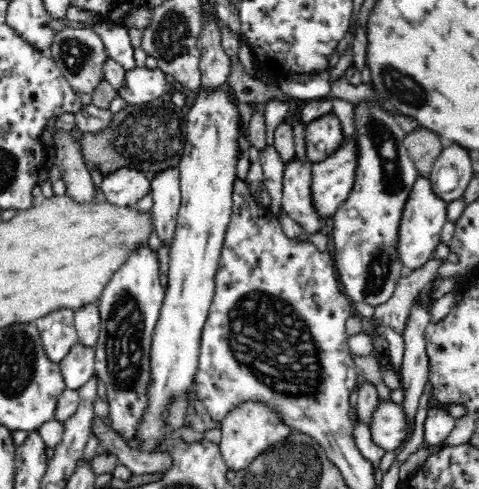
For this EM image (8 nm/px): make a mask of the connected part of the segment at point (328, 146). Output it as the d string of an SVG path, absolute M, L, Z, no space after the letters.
M334 113L326 114L306 125L306 156L311 163L319 163L332 156L344 141L340 120Z

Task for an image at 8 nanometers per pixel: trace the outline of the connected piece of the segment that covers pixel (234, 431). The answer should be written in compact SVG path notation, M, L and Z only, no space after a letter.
M248 401L227 412L220 422L221 440L217 444L226 467L238 473L250 468L252 462L273 444L290 436L291 429L280 419L280 415L261 402Z

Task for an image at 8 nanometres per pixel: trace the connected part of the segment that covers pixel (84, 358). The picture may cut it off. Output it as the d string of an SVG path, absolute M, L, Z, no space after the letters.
M76 343L59 365L66 389L78 390L95 374L95 349Z

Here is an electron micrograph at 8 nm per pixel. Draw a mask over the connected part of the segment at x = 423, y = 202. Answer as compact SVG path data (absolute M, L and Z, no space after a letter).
M418 177L410 189L396 238L396 251L400 263L410 269L410 272L425 266L432 258L440 243L440 232L446 220L447 204L438 198L430 187L429 177Z

